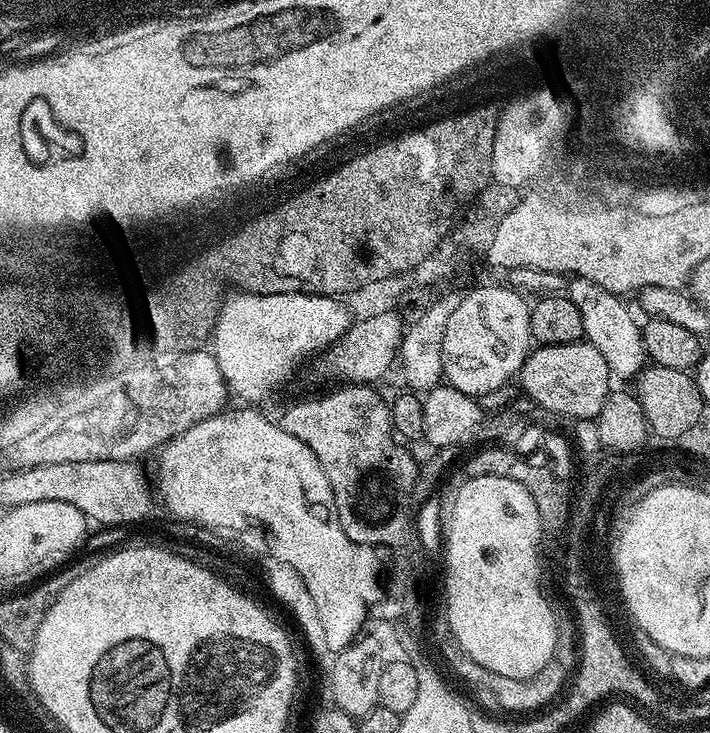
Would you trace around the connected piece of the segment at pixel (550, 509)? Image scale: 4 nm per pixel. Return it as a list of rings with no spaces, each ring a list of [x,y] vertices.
[[[548,434],[528,455],[513,455],[503,447],[496,446],[493,452],[484,452],[472,460],[471,471],[476,474],[495,474],[505,476],[530,490],[534,506],[538,506],[540,527],[545,533],[565,531],[569,520],[570,497],[574,492],[572,484],[572,452],[574,448],[560,437],[560,434]]]

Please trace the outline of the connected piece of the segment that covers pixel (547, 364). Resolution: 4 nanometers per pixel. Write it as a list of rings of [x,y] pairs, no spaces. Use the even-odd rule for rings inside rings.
[[[587,342],[545,344],[529,351],[528,359],[520,367],[518,384],[523,395],[525,392],[529,401],[539,408],[556,411],[573,421],[595,420],[610,391],[608,378],[610,371],[606,359],[594,345]]]

